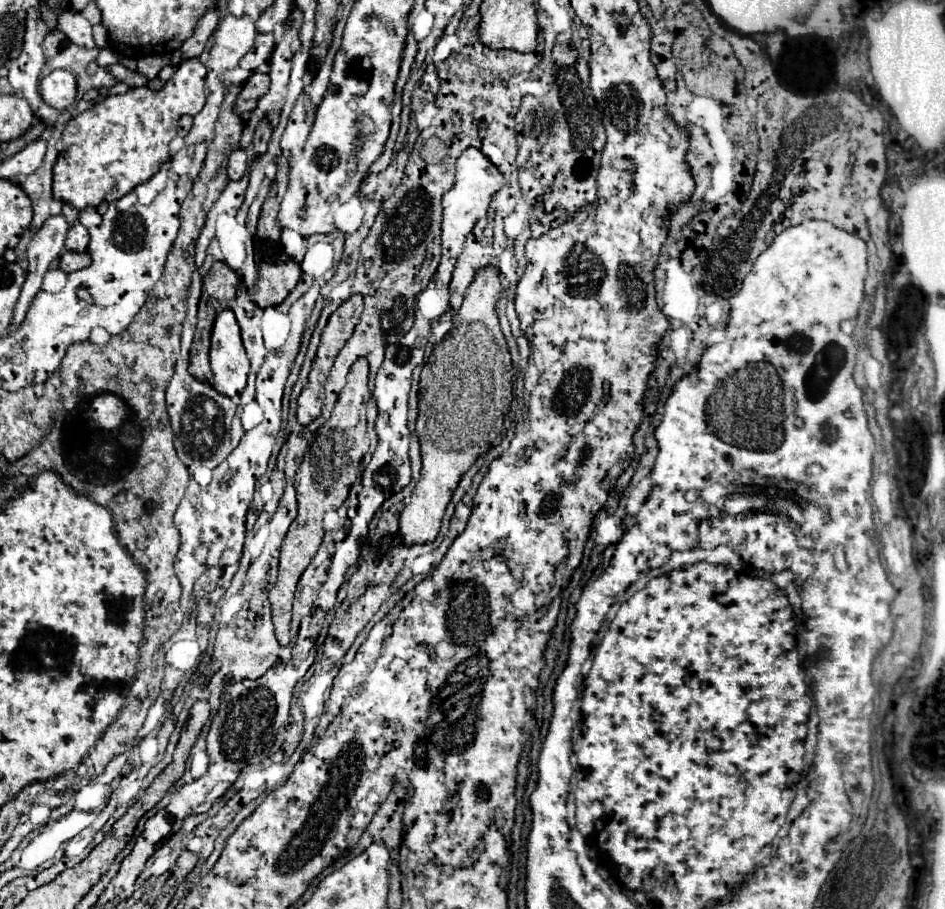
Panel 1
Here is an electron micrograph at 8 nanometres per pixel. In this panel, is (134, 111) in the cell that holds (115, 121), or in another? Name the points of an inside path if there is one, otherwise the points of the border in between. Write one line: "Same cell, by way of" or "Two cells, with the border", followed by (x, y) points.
Same cell, by way of (123, 115)

